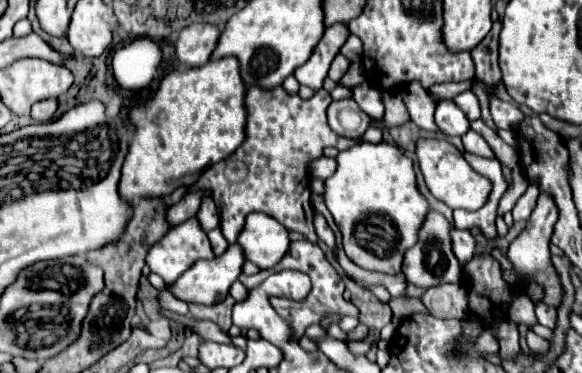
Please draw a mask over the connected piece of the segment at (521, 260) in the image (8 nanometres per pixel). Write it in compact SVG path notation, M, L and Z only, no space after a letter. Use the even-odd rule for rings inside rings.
M540 194L538 198L538 204L532 212L532 216L528 218L528 224L526 228L518 234L518 238L512 240L512 244L508 246L508 260L510 264L514 266L516 274L518 274L518 280L534 280L542 292L544 292L544 298L540 302L548 304L548 306L554 306L554 308L560 308L562 304L562 298L564 298L564 290L562 290L562 284L560 284L560 276L550 260L550 250L548 250L548 244L550 244L550 236L552 236L552 226L556 222L556 206L552 202L552 198L548 194Z

